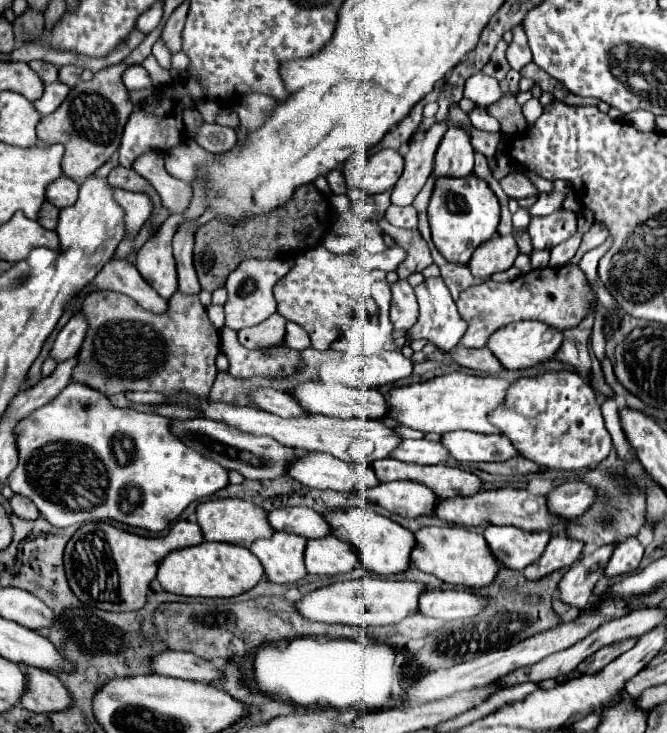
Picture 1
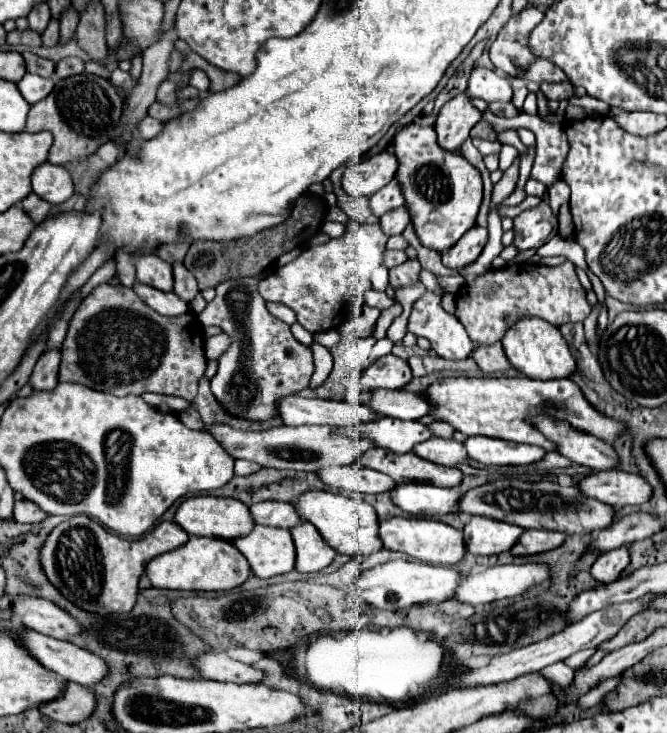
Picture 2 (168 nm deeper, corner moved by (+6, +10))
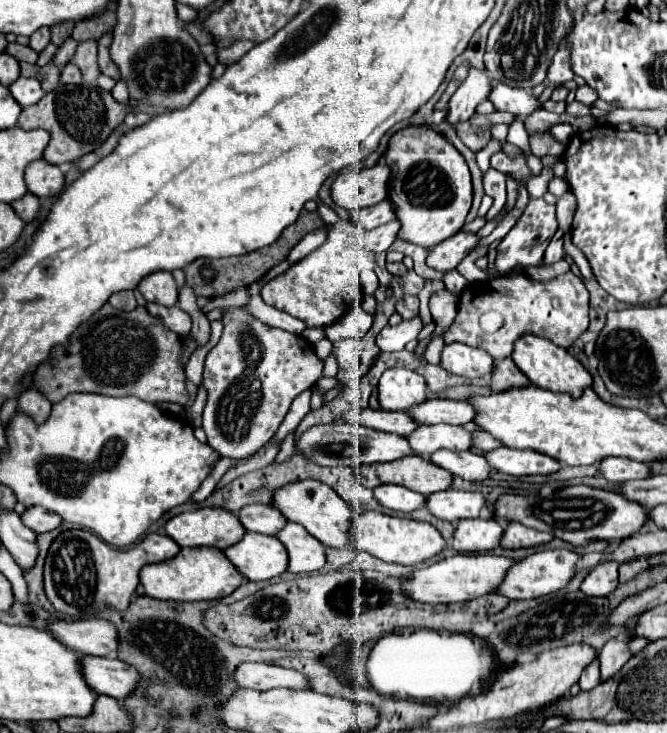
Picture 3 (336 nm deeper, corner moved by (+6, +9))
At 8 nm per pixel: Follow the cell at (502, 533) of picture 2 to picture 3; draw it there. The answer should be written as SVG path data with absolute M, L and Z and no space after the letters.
M464 519L454 531L452 547L460 553L492 551L500 545L504 525L496 519Z

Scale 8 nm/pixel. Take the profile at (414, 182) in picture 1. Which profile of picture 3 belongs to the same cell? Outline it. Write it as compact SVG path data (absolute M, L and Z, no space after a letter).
M384 199L382 203L378 205L372 205L372 207L366 207L366 209L360 209L360 211L354 211L352 213L352 219L360 225L364 225L366 229L374 229L378 225L384 225L388 221L394 219L394 207L388 199Z

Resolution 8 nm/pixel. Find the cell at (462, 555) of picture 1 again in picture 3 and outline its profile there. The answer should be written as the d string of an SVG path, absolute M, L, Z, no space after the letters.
M366 511L356 515L352 525L352 539L358 549L368 551L370 555L388 561L388 563L402 563L402 565L418 565L442 553L446 549L446 539L442 539L440 531L424 521L384 515L378 511Z

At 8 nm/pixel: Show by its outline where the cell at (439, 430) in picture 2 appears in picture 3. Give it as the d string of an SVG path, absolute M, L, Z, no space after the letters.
M472 431L472 449L478 453L484 451L492 451L494 447L500 447L498 439L490 439L490 435L486 435L484 431Z

